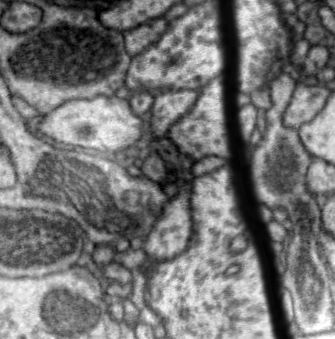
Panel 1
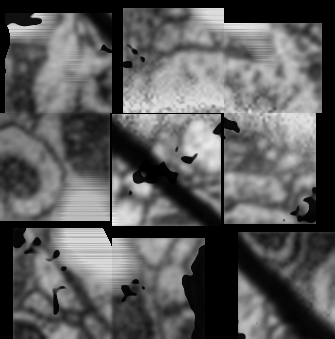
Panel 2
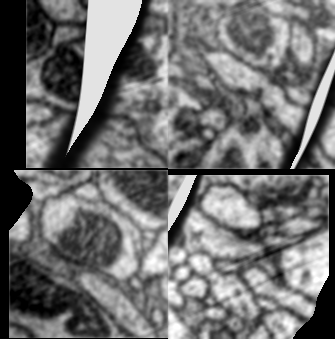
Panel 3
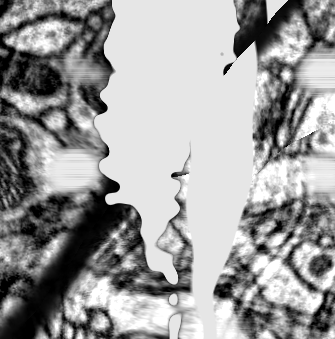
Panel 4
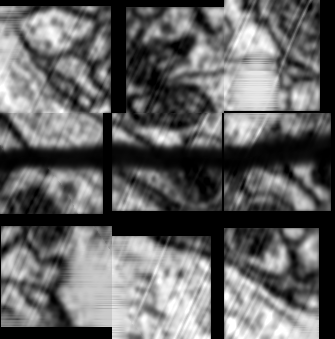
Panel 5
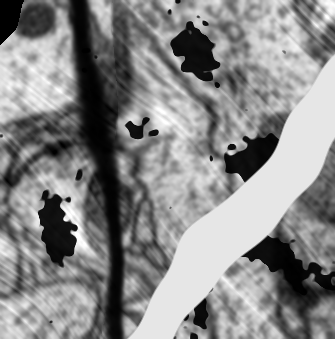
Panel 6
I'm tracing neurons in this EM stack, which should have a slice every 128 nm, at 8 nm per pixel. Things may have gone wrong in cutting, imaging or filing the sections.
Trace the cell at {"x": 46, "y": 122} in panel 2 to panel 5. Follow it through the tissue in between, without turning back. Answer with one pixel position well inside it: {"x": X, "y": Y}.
{"x": 79, "y": 72}

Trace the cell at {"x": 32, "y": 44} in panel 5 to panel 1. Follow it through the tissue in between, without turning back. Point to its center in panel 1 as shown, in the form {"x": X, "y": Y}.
{"x": 129, "y": 13}

